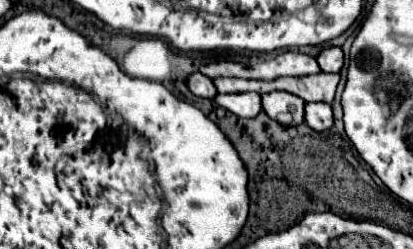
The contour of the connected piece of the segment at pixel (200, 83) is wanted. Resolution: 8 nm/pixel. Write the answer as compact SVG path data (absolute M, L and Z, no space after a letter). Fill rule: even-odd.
M194 72L190 78L188 78L188 88L194 96L200 96L200 98L208 98L212 100L218 92L216 92L216 86L212 84L210 78L206 78L204 74L200 72Z

